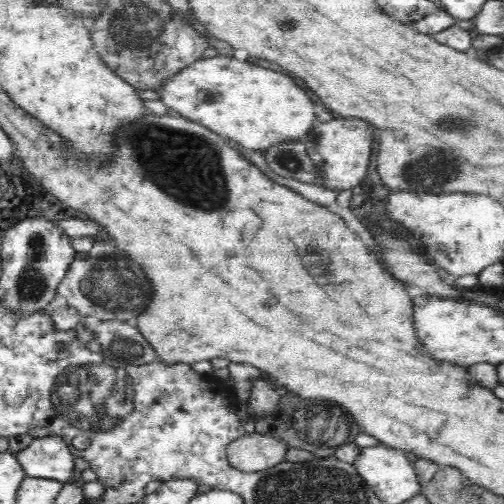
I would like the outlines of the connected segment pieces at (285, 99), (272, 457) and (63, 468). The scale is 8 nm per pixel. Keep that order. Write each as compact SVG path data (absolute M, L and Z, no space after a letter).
M216 55L198 59L156 90L159 100L182 117L200 122L244 148L263 151L307 135L316 118L308 94L290 76L234 58Z
M243 433L227 448L229 463L242 472L258 472L283 463L290 445L268 433Z
M52 434L35 438L26 448L18 451L15 457L28 476L39 479L56 478L64 483L74 474L74 453L70 454L71 448L63 438Z

